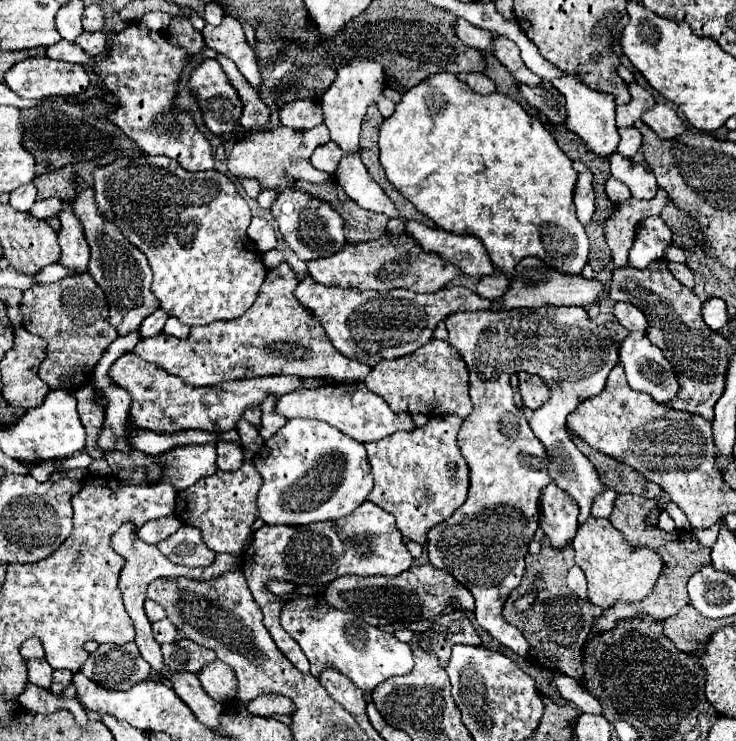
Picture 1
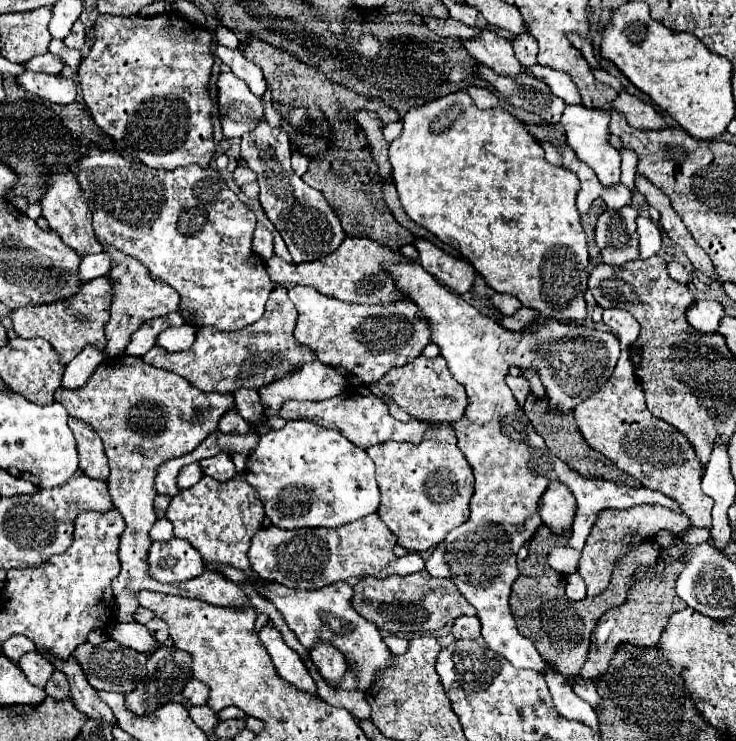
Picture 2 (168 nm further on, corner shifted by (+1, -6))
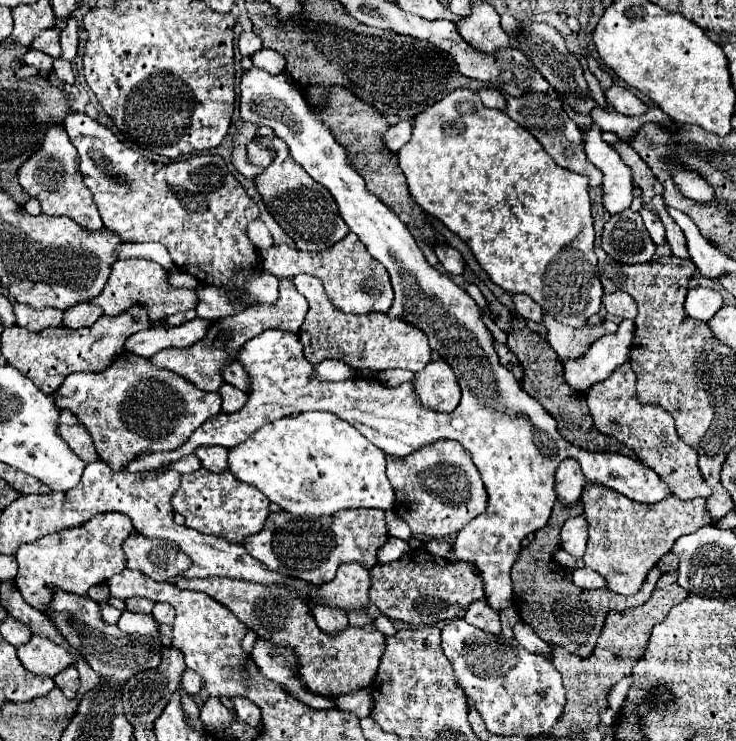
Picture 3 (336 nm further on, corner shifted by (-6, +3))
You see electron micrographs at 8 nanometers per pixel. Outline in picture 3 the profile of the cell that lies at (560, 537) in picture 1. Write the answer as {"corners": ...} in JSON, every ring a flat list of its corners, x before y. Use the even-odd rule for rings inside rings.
{"corners":[[565,459,555,473,555,493,563,505,575,505,581,499,585,487,585,477,581,467,573,459]]}

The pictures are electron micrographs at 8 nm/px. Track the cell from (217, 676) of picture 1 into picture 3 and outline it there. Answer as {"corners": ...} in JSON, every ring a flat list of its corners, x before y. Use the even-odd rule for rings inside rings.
{"corners":[[187,669,183,673,183,679,181,679,181,687,189,693,189,695,197,695,199,689,201,689,201,677,197,673,193,673,191,669]]}

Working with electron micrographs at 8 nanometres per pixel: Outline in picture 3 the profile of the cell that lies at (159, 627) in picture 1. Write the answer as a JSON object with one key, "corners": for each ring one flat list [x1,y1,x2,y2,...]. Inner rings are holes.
{"corners":[[155,603,153,607,153,613,157,623,165,623,165,625,173,625,173,619,175,619,175,609,171,605,165,605,165,603]]}

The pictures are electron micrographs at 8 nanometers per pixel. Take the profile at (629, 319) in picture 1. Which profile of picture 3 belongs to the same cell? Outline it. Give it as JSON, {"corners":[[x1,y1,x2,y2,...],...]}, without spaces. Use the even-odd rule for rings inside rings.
{"corners":[[623,291,603,295,603,305,605,305,607,313,617,315,621,319,635,321,635,317,637,317,637,303,635,303,635,299,631,295,623,293]]}

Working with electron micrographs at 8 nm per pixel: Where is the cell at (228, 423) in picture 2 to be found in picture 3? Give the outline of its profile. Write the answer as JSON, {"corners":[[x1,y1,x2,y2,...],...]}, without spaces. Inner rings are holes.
{"corners":[[225,383,225,385,219,389,219,393,221,393,221,397,223,397,223,411,225,411,225,413,235,413,235,411,239,411,239,409,245,405,245,401,247,401,247,393,245,393,245,391,239,391,237,387,233,387,233,385,229,385,229,383]]}

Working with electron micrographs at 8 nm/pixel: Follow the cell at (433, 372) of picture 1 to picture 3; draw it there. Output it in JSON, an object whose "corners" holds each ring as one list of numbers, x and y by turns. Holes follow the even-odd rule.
{"corners":[[443,359,429,361,419,373,415,373,413,393,427,407,435,411,453,411,461,401,459,381]]}

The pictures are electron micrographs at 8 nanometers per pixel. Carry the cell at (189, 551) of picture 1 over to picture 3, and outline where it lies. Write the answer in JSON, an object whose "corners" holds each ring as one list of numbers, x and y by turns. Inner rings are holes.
{"corners":[[131,533,125,539,123,551,127,555,127,567,143,571,155,581,171,581,191,567,191,559,177,549,173,541,149,539,139,533]]}

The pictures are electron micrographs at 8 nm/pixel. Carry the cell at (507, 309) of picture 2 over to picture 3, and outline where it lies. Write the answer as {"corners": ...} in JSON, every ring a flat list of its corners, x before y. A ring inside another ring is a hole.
{"corners":[[517,293,517,295,513,295,513,303,515,303,515,311,517,311,517,315,541,323,543,309,541,309,529,295,525,295,525,293]]}

